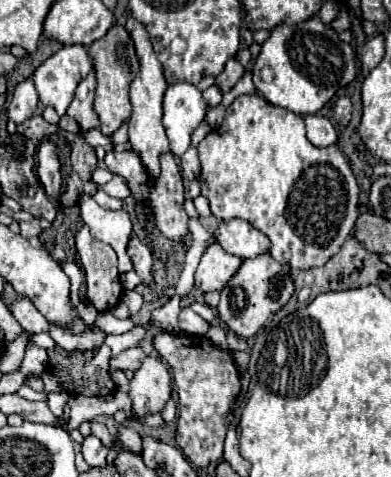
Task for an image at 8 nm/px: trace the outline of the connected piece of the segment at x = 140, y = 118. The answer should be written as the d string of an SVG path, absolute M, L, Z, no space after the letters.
M129 16L125 28L129 30L129 36L135 42L137 56L139 56L139 62L141 62L139 74L131 82L133 114L131 114L131 120L129 120L129 144L131 144L131 150L141 158L147 174L152 178L157 178L160 174L160 171L156 171L156 168L159 168L159 156L169 152L169 140L165 136L165 128L162 124L162 102L163 94L167 90L167 82L165 82L165 76L163 76L163 66L159 64L159 60L153 52L153 46L149 42L149 34L145 32L143 24L137 22L133 16Z

